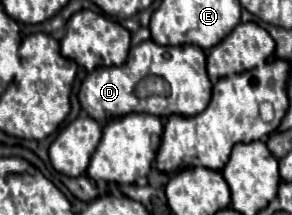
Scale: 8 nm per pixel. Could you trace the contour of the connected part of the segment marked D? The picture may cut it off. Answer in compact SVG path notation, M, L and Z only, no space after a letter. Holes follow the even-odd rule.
M154 40L140 42L138 46L130 48L130 56L122 66L110 66L110 68L96 68L86 76L86 80L80 86L80 104L88 112L90 118L98 122L106 122L106 118L126 116L132 112L146 112L160 118L168 118L170 114L182 114L182 116L194 116L196 112L202 112L208 106L208 100L212 96L212 82L206 74L206 52L198 46L184 44L184 46L160 46ZM148 76L160 76L170 86L168 96L146 96L138 98L136 84L142 78Z

